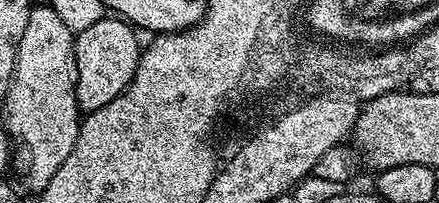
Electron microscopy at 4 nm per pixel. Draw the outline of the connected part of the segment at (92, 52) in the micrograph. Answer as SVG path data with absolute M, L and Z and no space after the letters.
M103 16L91 28L75 35L75 64L77 65L77 105L82 111L98 110L103 104L111 104L115 96L119 96L129 87L135 76L137 60L141 57L142 47L137 46L138 31L130 23L117 16Z

